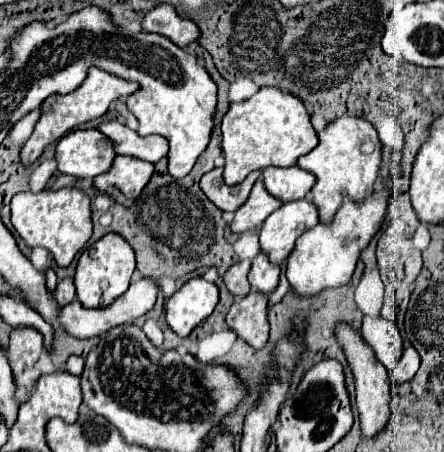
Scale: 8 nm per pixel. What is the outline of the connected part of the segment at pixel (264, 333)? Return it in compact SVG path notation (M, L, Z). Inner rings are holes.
M249 292L241 302L235 302L227 312L227 324L253 348L263 348L269 340L267 296Z

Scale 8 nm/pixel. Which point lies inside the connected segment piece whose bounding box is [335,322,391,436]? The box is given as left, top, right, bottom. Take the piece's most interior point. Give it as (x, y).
(372, 382)

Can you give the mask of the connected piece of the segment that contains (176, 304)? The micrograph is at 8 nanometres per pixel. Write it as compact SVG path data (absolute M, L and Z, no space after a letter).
M203 276L187 280L167 302L167 324L179 334L187 336L201 320L205 320L219 302L219 288Z

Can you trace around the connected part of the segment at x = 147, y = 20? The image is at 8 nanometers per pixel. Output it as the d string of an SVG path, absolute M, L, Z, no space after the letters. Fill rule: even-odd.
M161 4L153 8L145 18L143 18L143 28L147 32L157 32L167 38L171 38L177 46L187 48L191 42L199 40L199 28L195 22L181 18L173 6Z

